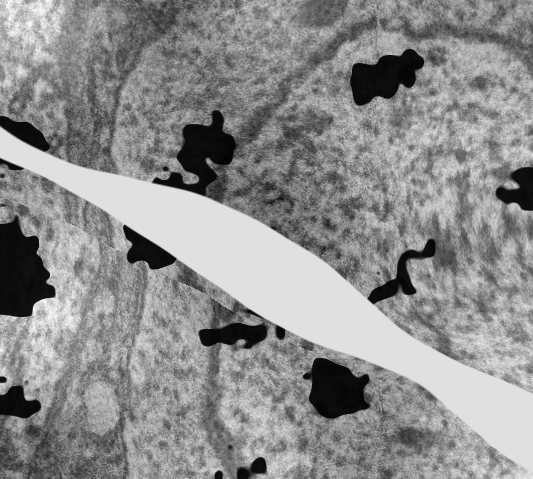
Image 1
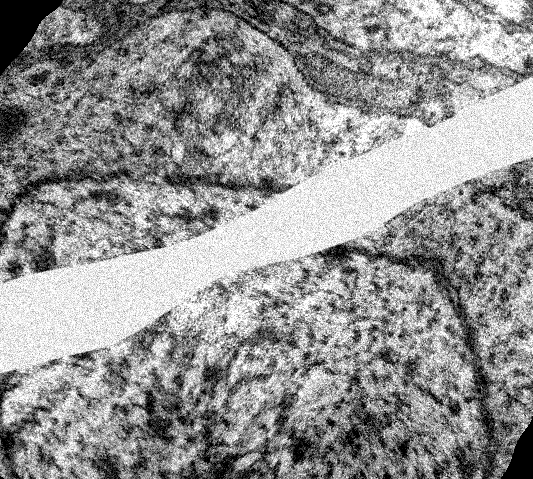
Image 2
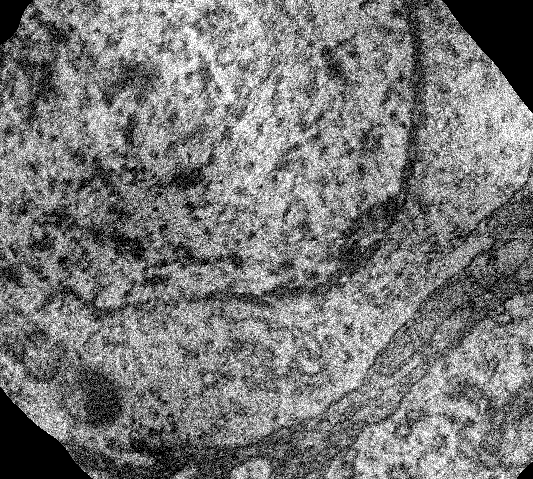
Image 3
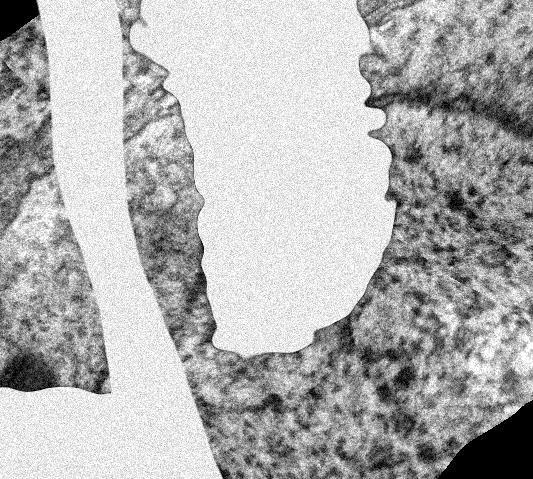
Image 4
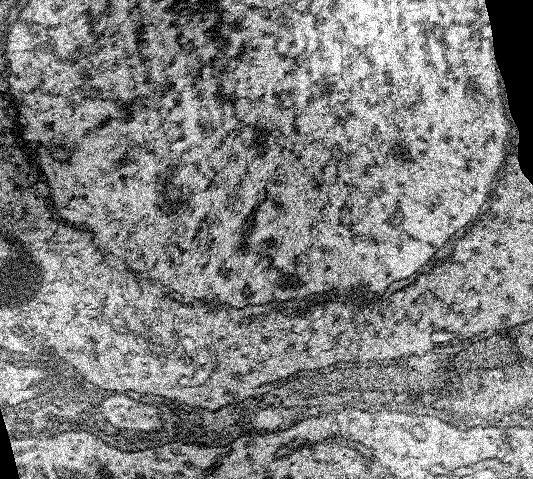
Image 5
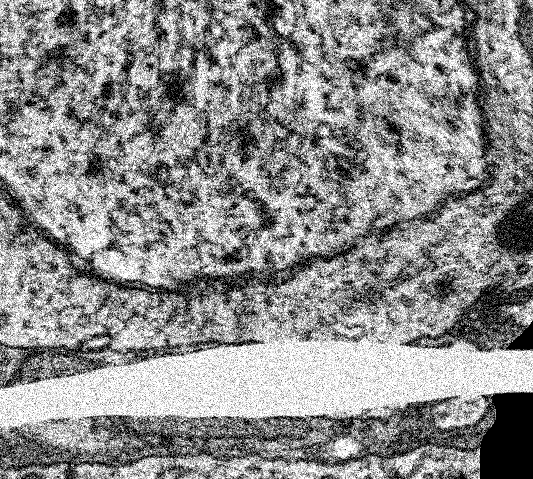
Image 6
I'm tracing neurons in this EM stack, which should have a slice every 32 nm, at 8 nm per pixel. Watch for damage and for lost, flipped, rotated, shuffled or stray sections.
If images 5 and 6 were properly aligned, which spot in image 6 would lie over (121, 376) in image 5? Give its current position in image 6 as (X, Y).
(419, 321)

